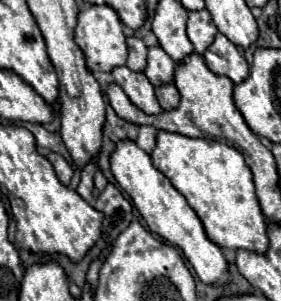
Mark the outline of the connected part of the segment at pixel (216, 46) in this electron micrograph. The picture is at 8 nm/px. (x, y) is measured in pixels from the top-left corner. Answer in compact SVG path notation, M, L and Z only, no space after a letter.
M222 33L216 35L214 43L204 53L204 61L212 73L224 75L234 83L240 83L244 77L248 77L248 63L244 53Z

